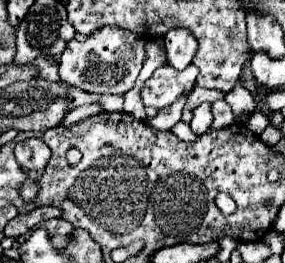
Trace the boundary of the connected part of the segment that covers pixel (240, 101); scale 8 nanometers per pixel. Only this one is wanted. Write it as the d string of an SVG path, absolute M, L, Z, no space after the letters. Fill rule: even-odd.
M239 81L237 87L235 87L231 93L227 93L227 97L223 97L223 99L231 105L233 115L235 115L235 121L241 121L241 119L251 117L251 115L255 113L255 109L257 109L257 101L255 101L255 99L251 97L251 93L243 87L241 81Z

